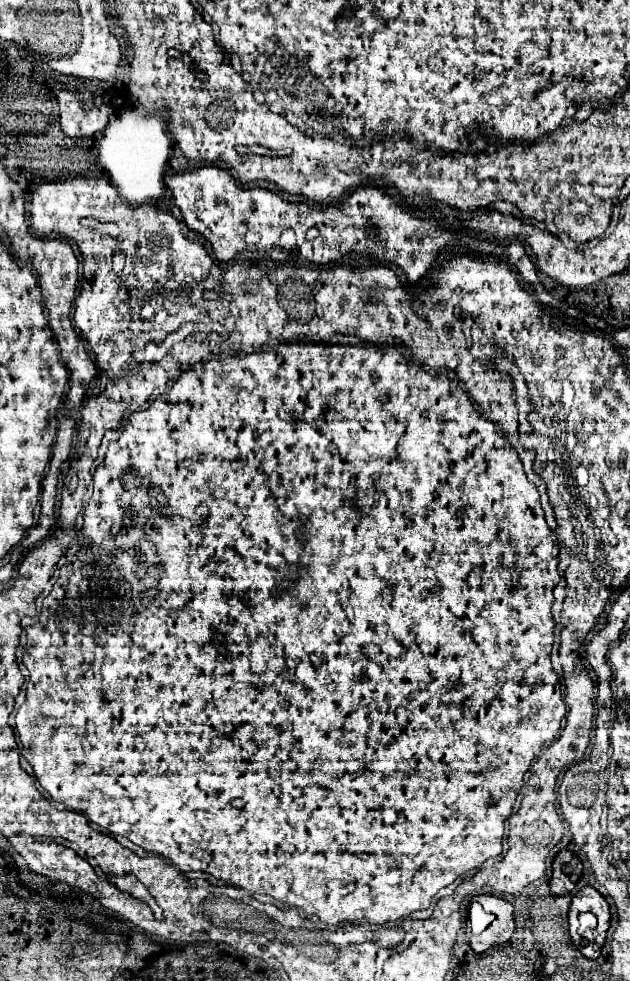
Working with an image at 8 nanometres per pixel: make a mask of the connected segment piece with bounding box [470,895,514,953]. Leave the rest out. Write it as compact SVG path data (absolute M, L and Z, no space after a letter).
M476 895L474 901L478 901L484 907L484 911L490 911L496 915L496 919L490 923L490 927L482 935L470 937L472 951L484 953L486 949L490 949L494 945L502 945L512 937L512 933L514 933L512 911L514 911L514 907L496 895Z

